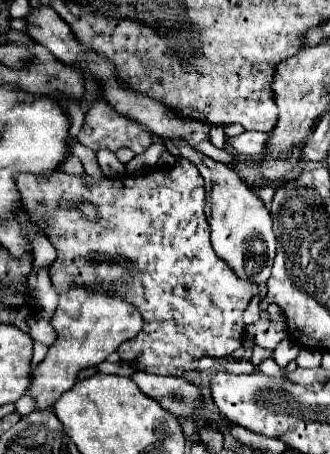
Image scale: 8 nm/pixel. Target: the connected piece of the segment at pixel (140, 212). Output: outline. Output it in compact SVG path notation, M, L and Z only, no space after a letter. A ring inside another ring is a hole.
M179 157L177 165L173 165L173 167L175 169L169 169L169 171L149 171L147 175L139 175L139 177L121 177L121 179L107 179L105 177L105 179L99 179L99 181L95 181L91 177L81 179L81 177L75 177L75 175L67 175L63 171L53 173L53 177L49 181L41 179L41 177L35 177L35 175L25 175L25 173L17 177L17 187L19 187L27 207L31 207L31 211L35 211L37 215L43 215L43 213L51 211L51 217L43 219L43 221L47 223L47 235L49 235L53 247L57 249L57 261L53 263L53 267L49 271L55 289L57 291L67 291L67 287L85 285L85 287L91 287L91 289L95 289L99 293L105 293L105 295L123 295L123 299L131 301L141 311L145 325L143 325L141 333L137 335L137 339L127 343L127 353L119 353L119 355L121 355L123 361L135 361L137 359L137 363L139 365L143 363L143 367L159 367L159 365L189 367L193 361L199 361L201 357L231 357L231 353L243 345L243 327L245 327L243 311L245 311L247 303L259 293L257 285L251 283L251 281L239 279L229 269L229 265L215 255L215 251L213 251L213 247L209 243L209 227L207 227L205 211L203 211L203 207L205 207L205 187L203 187L203 177L199 175L197 167L191 161L183 159L183 157ZM77 199L91 201L99 209L99 221L91 223L91 221L83 219L81 215L77 215L75 211L65 211L65 203L67 201L77 201Z

